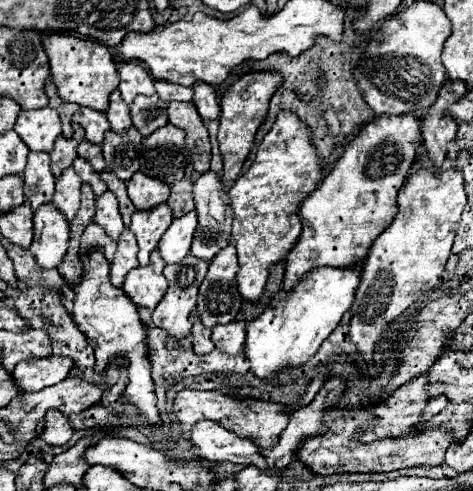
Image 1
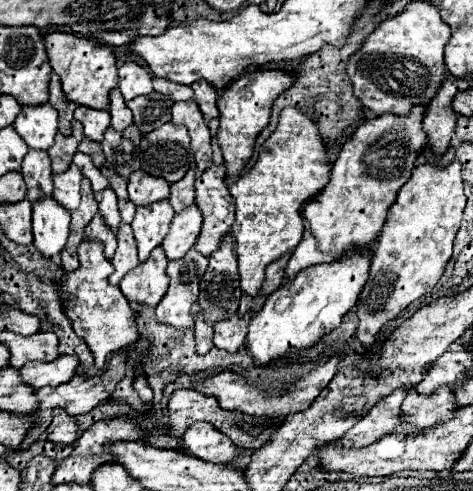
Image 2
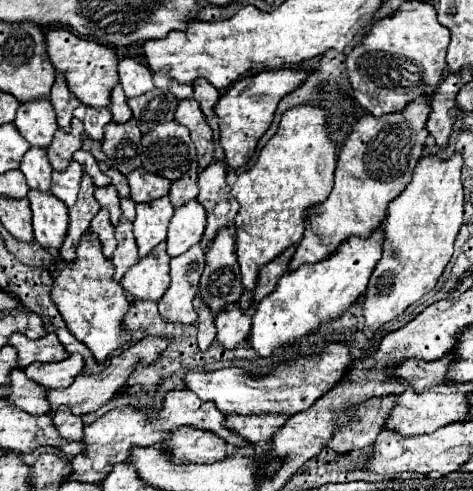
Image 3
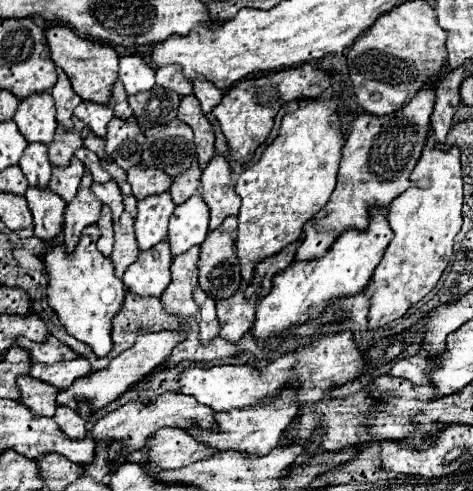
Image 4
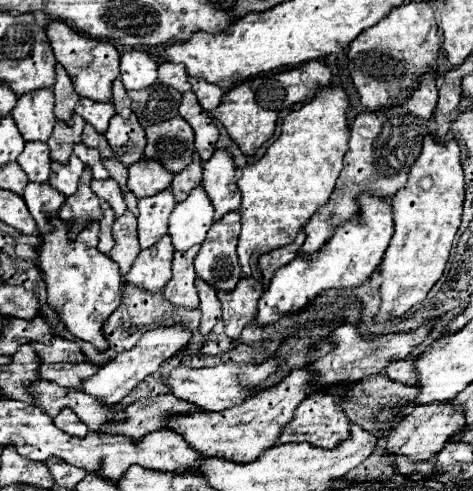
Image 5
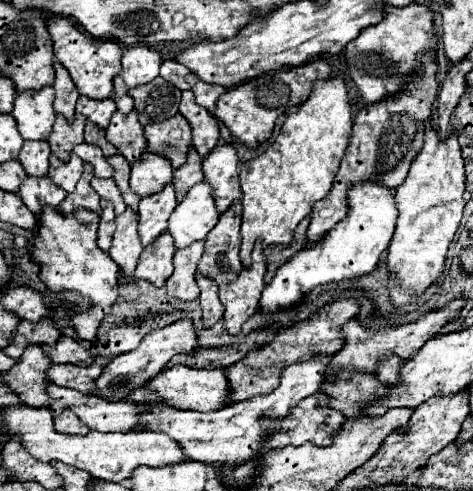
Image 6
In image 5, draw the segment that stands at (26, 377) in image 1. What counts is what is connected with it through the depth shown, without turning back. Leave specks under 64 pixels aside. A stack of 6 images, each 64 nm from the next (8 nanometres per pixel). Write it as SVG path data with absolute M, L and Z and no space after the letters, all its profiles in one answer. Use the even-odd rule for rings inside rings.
M82 362L82 364L42 364L40 366L40 376L42 380L56 382L66 388L80 388L80 384L94 376L98 372L98 366L92 362Z

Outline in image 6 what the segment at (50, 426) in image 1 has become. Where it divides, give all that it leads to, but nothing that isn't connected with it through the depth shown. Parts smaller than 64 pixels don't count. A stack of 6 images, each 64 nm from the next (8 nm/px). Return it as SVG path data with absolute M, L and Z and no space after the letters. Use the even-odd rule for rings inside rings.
M64 410L62 414L58 414L54 418L54 424L56 424L56 432L62 432L62 434L88 434L90 428L72 412L72 410Z

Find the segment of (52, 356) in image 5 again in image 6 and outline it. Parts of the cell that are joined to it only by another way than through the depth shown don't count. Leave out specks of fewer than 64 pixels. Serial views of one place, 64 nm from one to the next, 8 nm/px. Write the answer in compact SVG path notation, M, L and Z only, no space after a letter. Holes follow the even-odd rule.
M60 336L56 346L42 346L48 356L52 358L52 362L56 364L76 364L76 366L90 366L94 362L94 356L80 346L74 338L68 336Z

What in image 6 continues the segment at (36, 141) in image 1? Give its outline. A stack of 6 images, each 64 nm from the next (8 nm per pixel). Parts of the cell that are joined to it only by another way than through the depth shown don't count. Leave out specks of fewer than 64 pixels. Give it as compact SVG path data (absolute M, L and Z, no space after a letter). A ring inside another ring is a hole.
M44 86L40 90L26 90L16 96L12 116L18 122L18 130L24 140L48 138L56 118L52 102L54 102L52 86Z

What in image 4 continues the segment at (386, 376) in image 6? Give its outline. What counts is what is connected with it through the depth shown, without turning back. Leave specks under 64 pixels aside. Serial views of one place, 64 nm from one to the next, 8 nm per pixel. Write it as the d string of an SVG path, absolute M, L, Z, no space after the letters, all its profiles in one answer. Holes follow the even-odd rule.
M410 356L410 358L400 358L392 364L390 368L390 376L398 376L404 380L410 380L412 384L420 386L420 384L428 384L428 376L424 374L424 368L432 364L428 358L424 356Z

